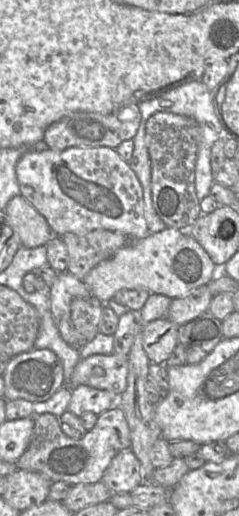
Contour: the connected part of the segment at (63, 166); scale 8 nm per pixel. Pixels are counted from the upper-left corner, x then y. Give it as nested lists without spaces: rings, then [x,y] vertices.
[[[70,147],[24,154],[16,164],[22,195],[47,220],[57,236],[93,230],[120,232],[143,239],[150,235],[143,211],[143,189],[128,163],[111,147]]]

